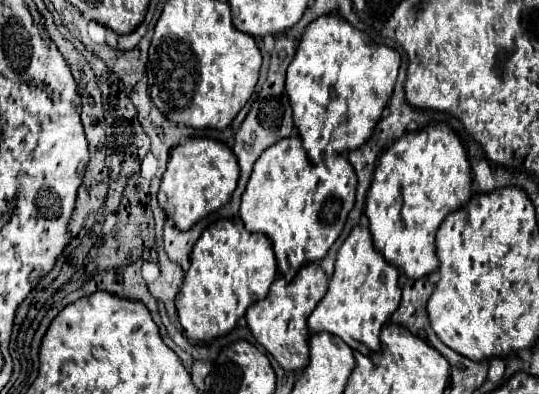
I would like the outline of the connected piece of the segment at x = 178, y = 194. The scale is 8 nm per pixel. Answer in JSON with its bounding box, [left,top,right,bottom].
[158,137,240,231]

